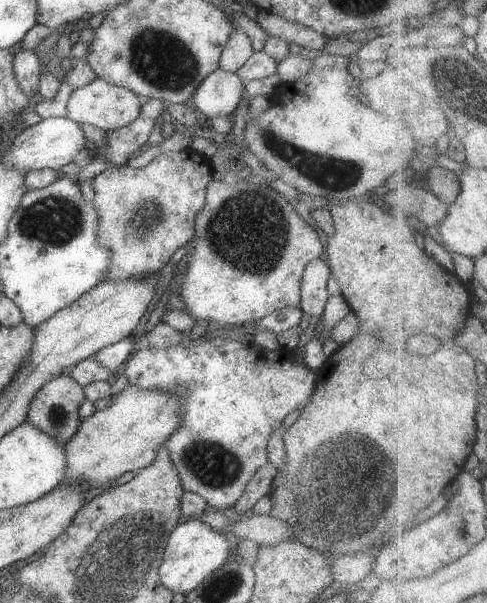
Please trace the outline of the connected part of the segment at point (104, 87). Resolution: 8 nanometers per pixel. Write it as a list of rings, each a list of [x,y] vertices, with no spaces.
[[[95,78],[86,85],[74,88],[68,95],[65,118],[74,121],[79,126],[82,124],[91,125],[107,132],[119,129],[133,121],[142,102],[143,100],[132,91]]]

